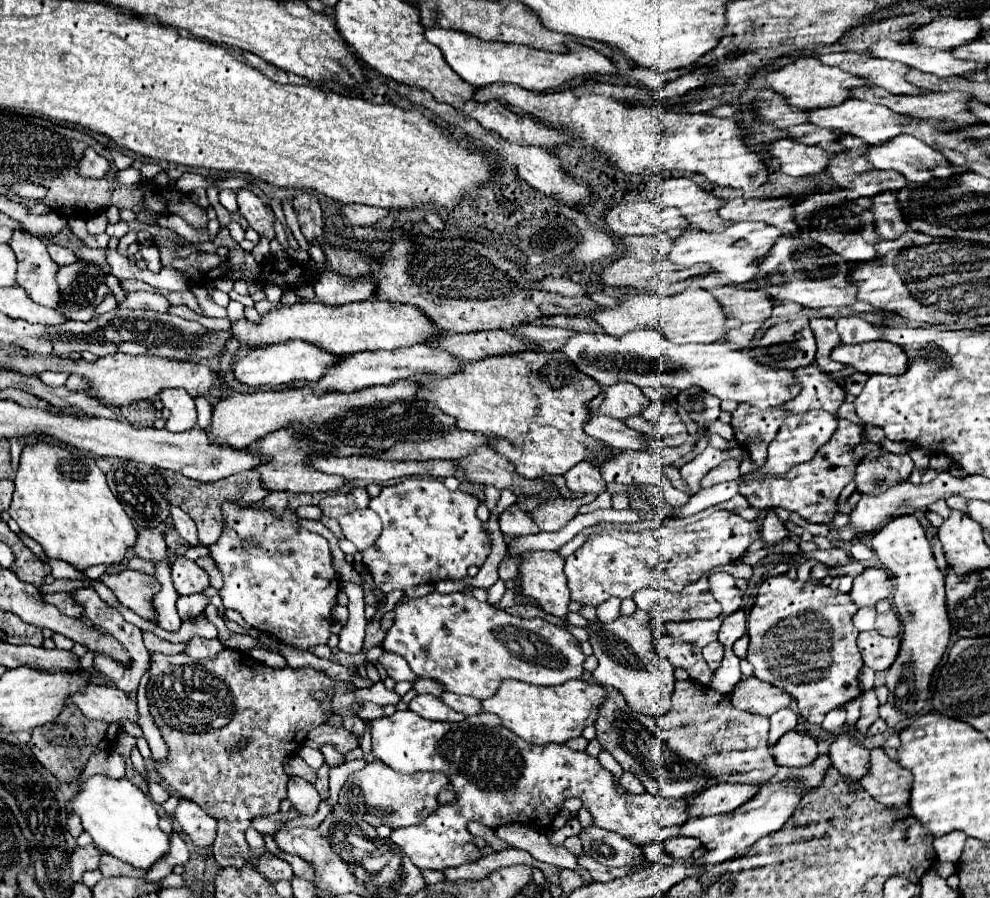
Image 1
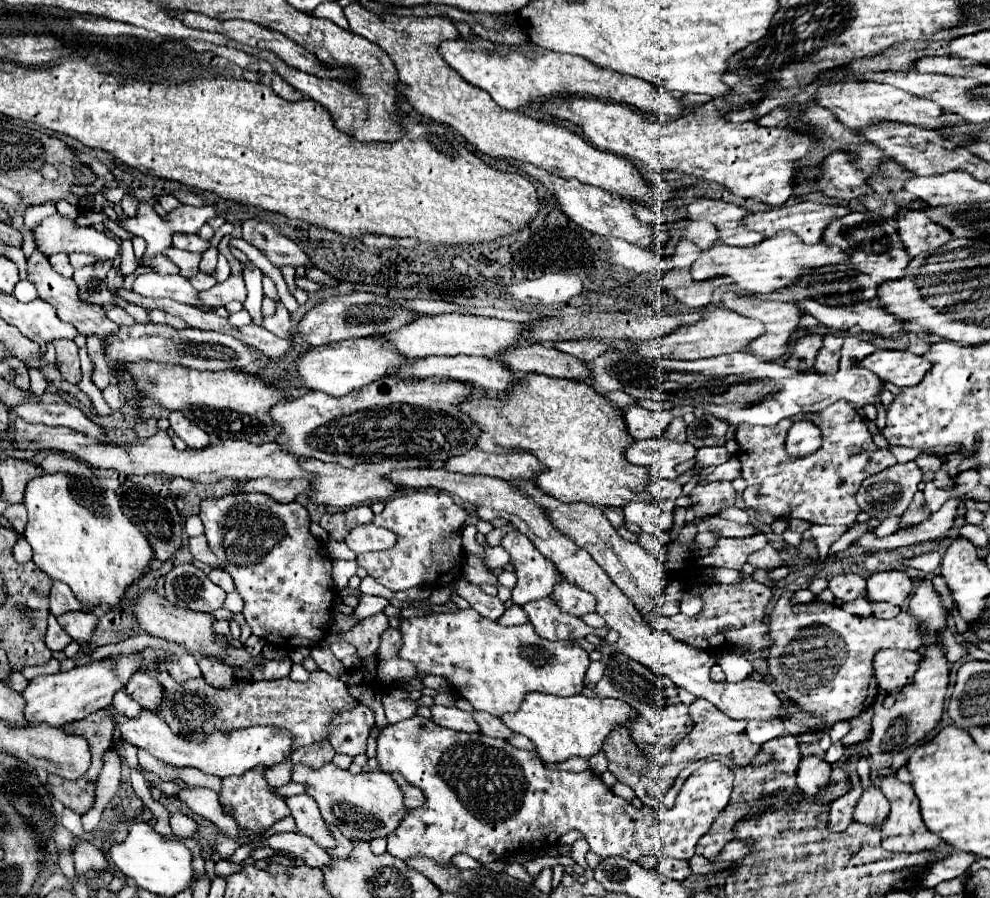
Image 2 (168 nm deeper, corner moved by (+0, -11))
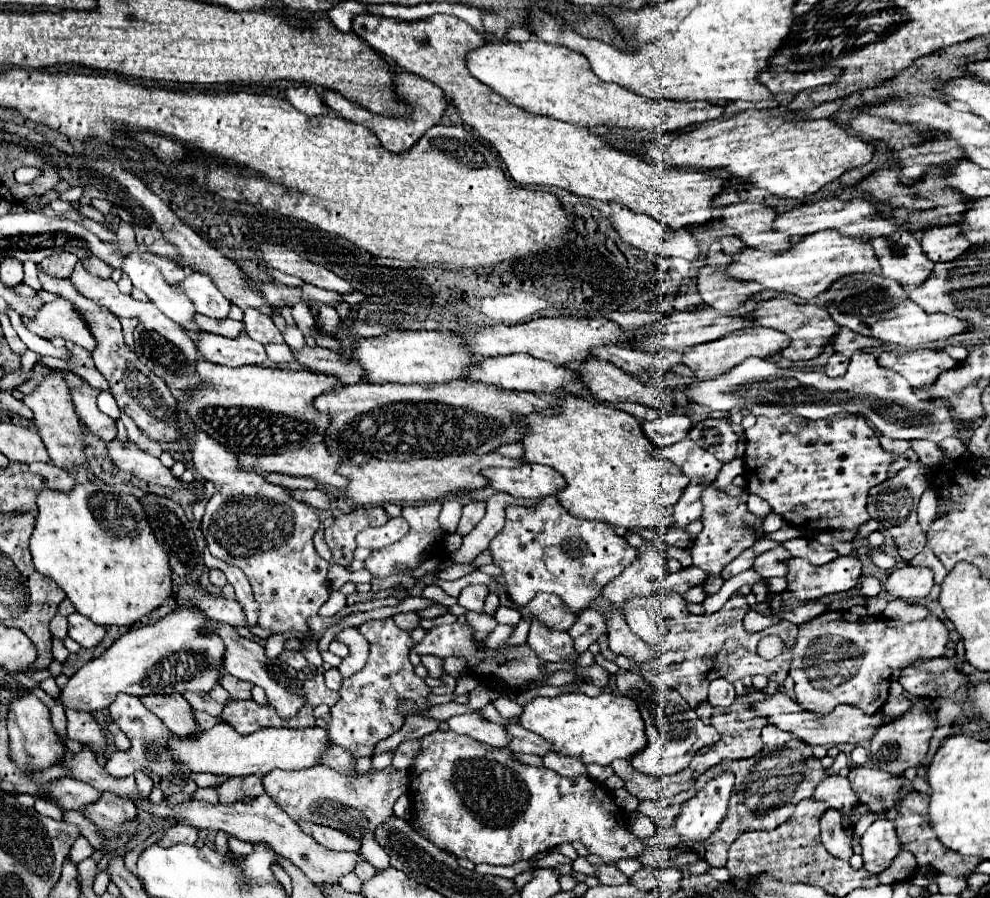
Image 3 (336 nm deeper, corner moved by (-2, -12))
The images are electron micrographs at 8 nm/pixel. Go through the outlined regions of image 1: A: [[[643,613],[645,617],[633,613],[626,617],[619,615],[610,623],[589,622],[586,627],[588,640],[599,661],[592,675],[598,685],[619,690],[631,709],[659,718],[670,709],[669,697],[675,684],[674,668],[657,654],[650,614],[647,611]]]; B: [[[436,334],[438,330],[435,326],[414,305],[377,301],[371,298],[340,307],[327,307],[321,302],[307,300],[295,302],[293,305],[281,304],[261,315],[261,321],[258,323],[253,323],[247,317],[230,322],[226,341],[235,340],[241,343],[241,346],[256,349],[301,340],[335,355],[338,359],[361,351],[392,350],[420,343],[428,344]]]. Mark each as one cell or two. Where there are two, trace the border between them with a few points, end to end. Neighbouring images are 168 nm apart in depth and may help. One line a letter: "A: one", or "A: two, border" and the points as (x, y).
A: one
B: one

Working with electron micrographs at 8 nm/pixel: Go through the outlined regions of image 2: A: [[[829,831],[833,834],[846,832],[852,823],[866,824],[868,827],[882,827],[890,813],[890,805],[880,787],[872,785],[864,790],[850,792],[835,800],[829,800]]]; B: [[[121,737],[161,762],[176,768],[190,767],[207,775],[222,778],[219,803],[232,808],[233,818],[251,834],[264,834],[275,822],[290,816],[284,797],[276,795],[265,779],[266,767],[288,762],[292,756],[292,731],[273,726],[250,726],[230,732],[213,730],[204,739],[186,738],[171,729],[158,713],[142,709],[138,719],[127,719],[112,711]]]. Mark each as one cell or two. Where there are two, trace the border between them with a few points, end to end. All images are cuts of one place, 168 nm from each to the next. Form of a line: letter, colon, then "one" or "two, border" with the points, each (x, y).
A: two, border (864, 790), (854, 805), (854, 822)
B: two, border (265, 767), (256, 766), (242, 774), (229, 775), (222, 779)

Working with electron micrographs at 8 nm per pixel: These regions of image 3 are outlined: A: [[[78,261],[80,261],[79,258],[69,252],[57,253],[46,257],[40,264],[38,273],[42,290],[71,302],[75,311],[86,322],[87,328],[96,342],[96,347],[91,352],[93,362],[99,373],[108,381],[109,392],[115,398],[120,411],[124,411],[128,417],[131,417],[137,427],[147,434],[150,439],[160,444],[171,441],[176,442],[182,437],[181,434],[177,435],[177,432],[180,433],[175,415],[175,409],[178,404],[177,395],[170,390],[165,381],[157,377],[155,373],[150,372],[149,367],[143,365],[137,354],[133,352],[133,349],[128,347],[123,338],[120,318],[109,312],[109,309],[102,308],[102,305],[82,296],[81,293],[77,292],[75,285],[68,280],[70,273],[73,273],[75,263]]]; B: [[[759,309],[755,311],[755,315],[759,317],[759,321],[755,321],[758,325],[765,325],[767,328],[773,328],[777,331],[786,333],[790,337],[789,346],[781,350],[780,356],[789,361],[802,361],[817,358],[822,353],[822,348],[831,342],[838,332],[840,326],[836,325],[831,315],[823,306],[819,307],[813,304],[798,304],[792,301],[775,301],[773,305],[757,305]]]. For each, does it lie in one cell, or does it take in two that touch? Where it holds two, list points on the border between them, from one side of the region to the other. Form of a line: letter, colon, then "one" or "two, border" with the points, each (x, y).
A: two, border (40, 270), (51, 276), (67, 279)
B: one

